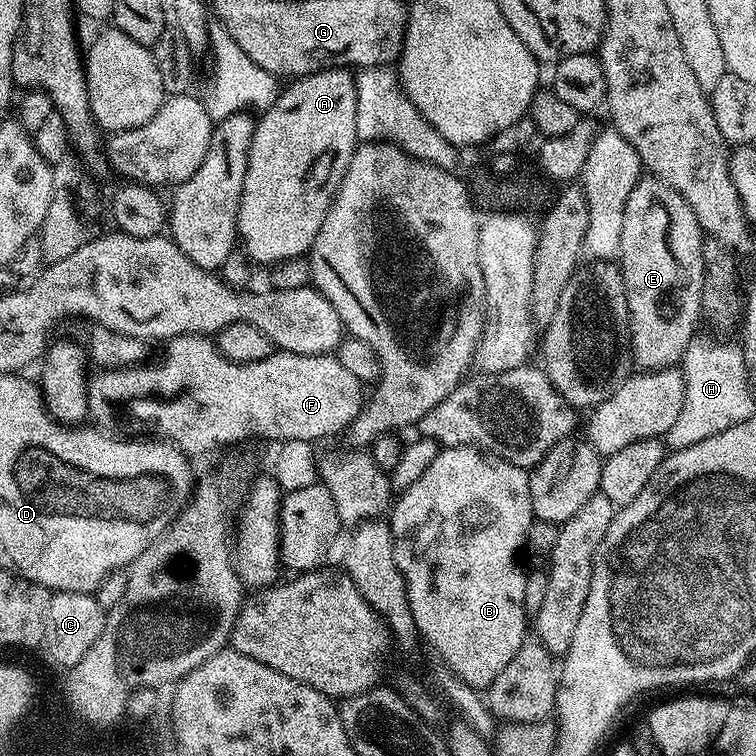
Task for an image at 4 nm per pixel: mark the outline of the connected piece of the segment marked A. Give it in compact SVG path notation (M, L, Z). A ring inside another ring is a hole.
M347 67L323 68L309 76L293 79L276 101L256 120L254 138L248 151L248 169L242 186L240 209L236 219L238 244L253 265L275 266L303 257L312 247L322 218L332 201L332 193L356 152L354 126L356 113L356 77Z

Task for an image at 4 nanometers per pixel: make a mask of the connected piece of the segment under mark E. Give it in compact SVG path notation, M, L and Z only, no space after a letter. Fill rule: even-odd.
M645 175L637 182L626 201L618 263L626 282L632 359L641 369L655 370L679 365L683 361L686 346L697 335L696 323L701 323L702 320L700 303L704 281L705 239L704 229L682 194L654 176Z

